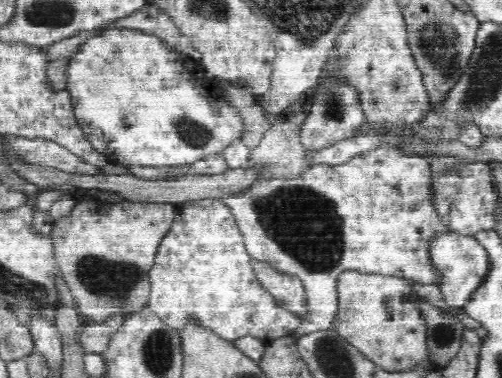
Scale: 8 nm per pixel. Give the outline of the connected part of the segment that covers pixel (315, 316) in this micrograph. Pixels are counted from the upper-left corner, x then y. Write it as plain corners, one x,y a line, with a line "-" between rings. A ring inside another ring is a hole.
372,149
366,154
354,155
352,159
344,161
344,163
336,163
336,165
321,163
321,161
311,161
293,178
272,176
260,179
245,190
230,194
220,200
232,212
239,227
239,232
243,235
247,253
251,257
261,261
268,261
275,265
277,269
297,275
302,280
305,287
305,312
301,317
299,326
290,335
297,339
301,335
329,328
337,306
336,280
341,271
354,269
369,274
399,275
404,276
406,279
411,279
415,283
420,283
420,285
432,285
437,282
437,277
435,277
432,266
430,266
430,260
428,260
427,241
434,232
446,230
446,227
440,221
430,202
430,167
430,160
426,157
402,154
398,150

